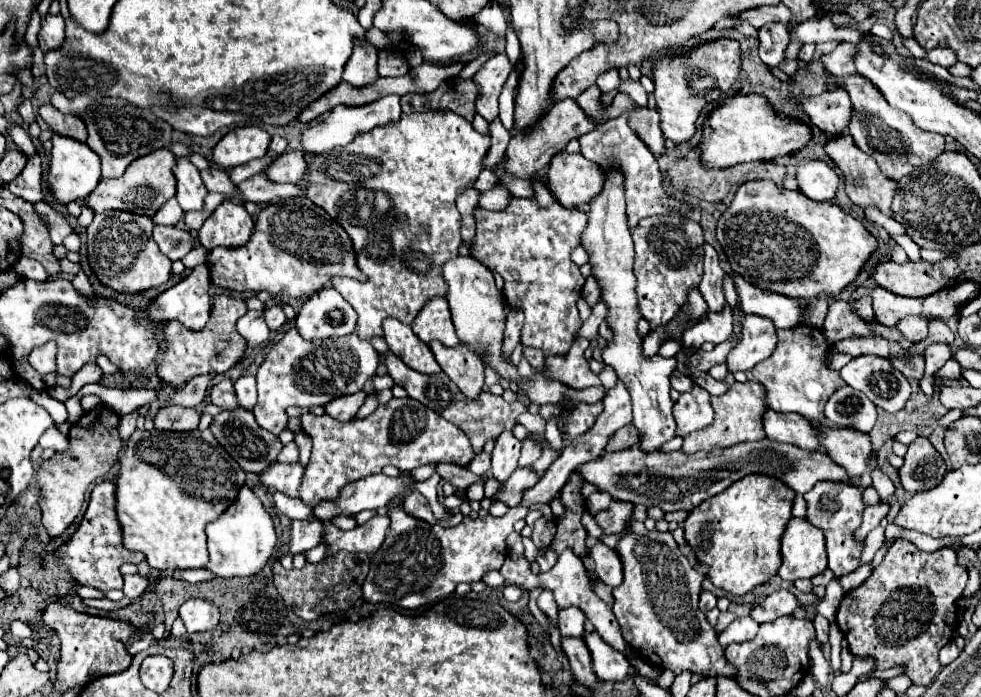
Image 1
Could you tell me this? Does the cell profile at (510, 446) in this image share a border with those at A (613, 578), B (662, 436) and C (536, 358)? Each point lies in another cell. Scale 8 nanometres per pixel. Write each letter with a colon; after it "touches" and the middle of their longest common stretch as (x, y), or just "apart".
A: apart
B: apart
C: apart

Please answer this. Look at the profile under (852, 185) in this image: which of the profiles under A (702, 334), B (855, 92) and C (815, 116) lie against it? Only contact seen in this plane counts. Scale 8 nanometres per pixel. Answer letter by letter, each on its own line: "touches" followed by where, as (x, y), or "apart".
A: apart
B: touches (870, 155)
C: touches (837, 133)

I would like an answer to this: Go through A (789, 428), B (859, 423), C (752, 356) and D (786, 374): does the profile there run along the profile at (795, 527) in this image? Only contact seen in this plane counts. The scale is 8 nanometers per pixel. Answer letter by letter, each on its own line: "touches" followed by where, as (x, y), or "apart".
A: apart
B: apart
C: apart
D: apart

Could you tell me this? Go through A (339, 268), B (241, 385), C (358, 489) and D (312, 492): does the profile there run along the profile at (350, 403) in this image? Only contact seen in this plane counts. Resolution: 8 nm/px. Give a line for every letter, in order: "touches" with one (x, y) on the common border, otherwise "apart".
A: apart
B: apart
C: apart
D: touches (337, 419)

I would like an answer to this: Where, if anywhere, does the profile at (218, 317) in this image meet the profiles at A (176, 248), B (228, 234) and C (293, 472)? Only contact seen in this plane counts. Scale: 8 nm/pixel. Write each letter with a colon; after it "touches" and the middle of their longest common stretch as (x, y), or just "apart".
A: apart
B: apart
C: apart

